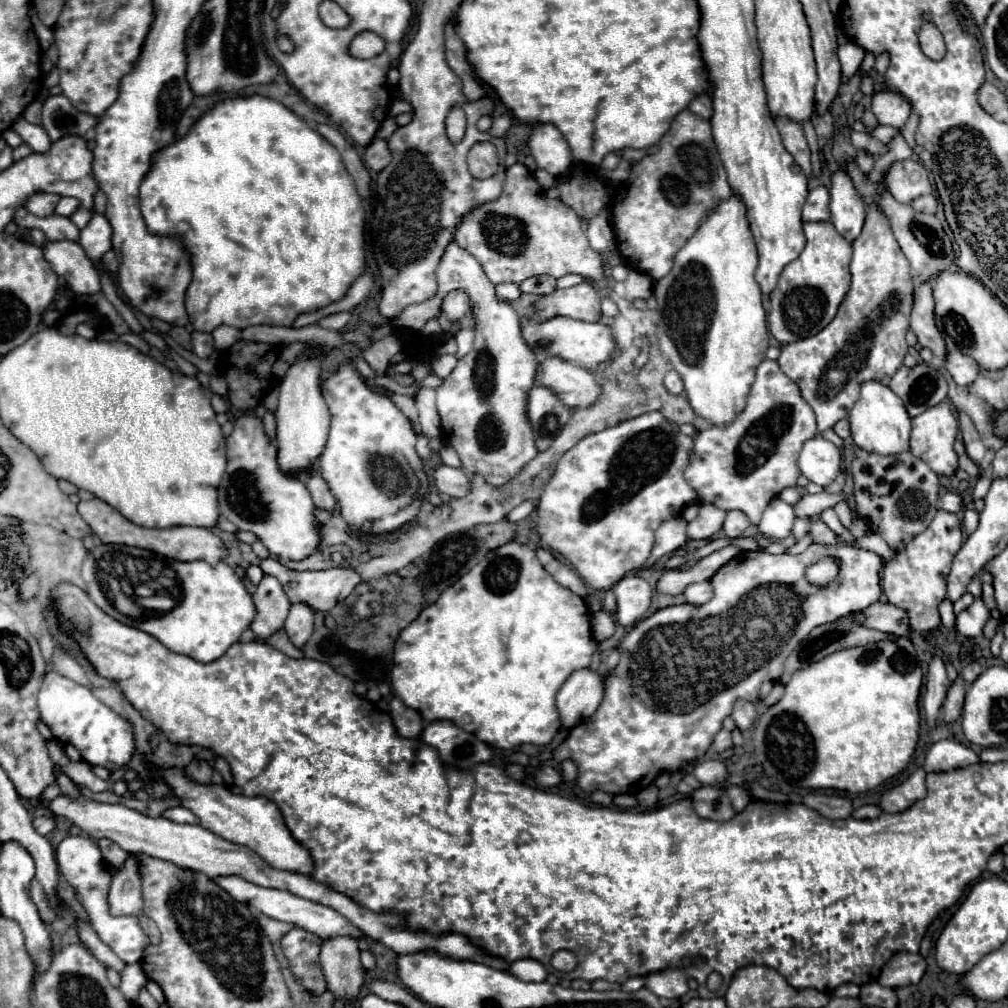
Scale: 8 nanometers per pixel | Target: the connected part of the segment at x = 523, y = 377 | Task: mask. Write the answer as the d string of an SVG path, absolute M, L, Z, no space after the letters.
M455 241L447 247L439 263L437 281L437 297L421 305L405 307L391 319L391 325L397 331L415 333L429 319L439 315L439 303L449 291L461 289L469 295L475 315L475 343L437 387L437 411L441 417L443 439L457 451L463 469L471 475L483 475L487 483L499 487L537 455L533 429L525 413L525 397L535 385L539 363L521 337L521 323L513 307L507 301L497 299L495 285L485 277L481 263L457 247Z

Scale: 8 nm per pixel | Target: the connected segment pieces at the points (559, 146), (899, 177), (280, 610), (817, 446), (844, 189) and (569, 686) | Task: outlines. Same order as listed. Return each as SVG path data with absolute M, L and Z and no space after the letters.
M537 125L533 127L533 135L529 137L529 149L535 157L539 169L545 169L553 177L561 177L565 169L573 167L571 149L563 137L563 133L555 125Z
M911 159L893 161L893 165L889 165L883 173L883 185L899 203L911 203L915 197L931 193L927 171L921 163Z
M265 575L263 581L257 585L253 601L257 607L257 615L251 625L251 631L255 633L255 641L265 643L275 631L283 629L291 601L285 597L281 583L271 575Z
M817 435L803 445L797 465L811 483L827 487L841 471L841 453L831 441Z
M845 171L833 173L829 193L831 193L831 223L845 237L845 241L853 243L863 229L865 203L859 199Z
M591 667L577 669L569 675L557 693L557 709L565 729L591 717L603 699L603 677Z

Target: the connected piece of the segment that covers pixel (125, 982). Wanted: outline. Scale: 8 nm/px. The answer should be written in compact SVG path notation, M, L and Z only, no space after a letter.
M135 963L135 965L125 965L125 967L123 967L119 989L121 989L121 993L123 993L123 997L125 997L127 1001L135 1003L135 1001L137 1001L137 995L139 995L139 989L141 989L145 983L147 983L147 977L145 977L145 973L143 973L143 969L141 969L139 963Z

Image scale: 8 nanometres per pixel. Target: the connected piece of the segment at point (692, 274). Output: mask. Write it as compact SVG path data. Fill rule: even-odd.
M737 193L721 201L707 219L699 225L693 237L675 255L673 269L653 285L657 299L659 321L659 347L671 361L673 369L685 383L685 393L695 413L713 425L727 425L745 407L747 393L755 379L757 365L765 359L769 345L765 311L761 305L761 289L755 281L757 249L749 221L745 215L745 203Z

